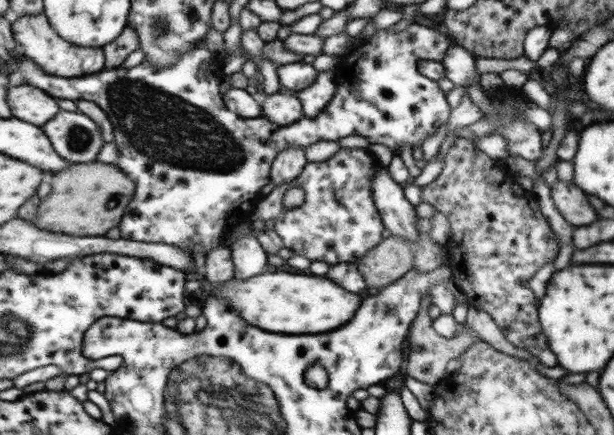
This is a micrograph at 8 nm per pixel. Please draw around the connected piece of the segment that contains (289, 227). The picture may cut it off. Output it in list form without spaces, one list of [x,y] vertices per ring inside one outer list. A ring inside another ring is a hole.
[[[365,148],[340,149],[326,161],[308,162],[296,178],[291,179],[289,183],[275,186],[271,193],[262,198],[261,203],[257,205],[254,220],[273,220],[274,231],[283,240],[284,247],[293,250],[295,255],[303,255],[311,261],[326,261],[331,266],[341,262],[357,263],[381,241],[381,233],[385,231],[384,219],[379,215],[373,195],[374,175],[380,166],[382,165]],[[291,187],[301,187],[305,191],[305,203],[292,208],[283,205],[284,192]]]

